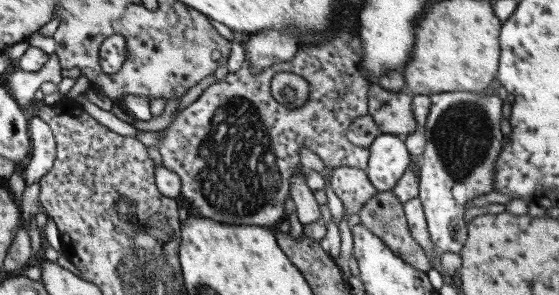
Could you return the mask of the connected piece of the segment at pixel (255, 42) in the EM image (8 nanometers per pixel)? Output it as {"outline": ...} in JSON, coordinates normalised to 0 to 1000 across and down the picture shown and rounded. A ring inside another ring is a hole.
{"outline":[[[372,64],[372,78],[404,139],[426,139],[429,146],[429,159],[436,173],[436,207],[444,207],[447,247],[454,261],[465,254],[472,234],[494,220],[494,214],[515,214],[533,173],[533,146],[526,125],[512,125],[512,119],[501,119],[494,105],[487,105],[487,112],[472,105],[472,112],[451,119],[444,139],[433,139],[433,132],[422,132],[419,112],[404,85],[397,85],[383,64]]]}

